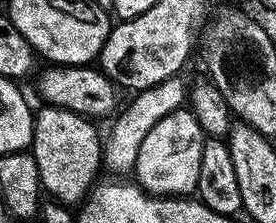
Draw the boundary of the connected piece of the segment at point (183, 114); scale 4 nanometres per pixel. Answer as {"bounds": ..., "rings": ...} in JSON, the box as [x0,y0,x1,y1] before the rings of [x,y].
{"bounds":[132,108,204,196],"rings":[[[190,108],[168,113],[158,124],[153,125],[140,146],[139,156],[132,171],[137,185],[147,194],[155,196],[193,195],[198,188],[203,141],[204,133]]]}

